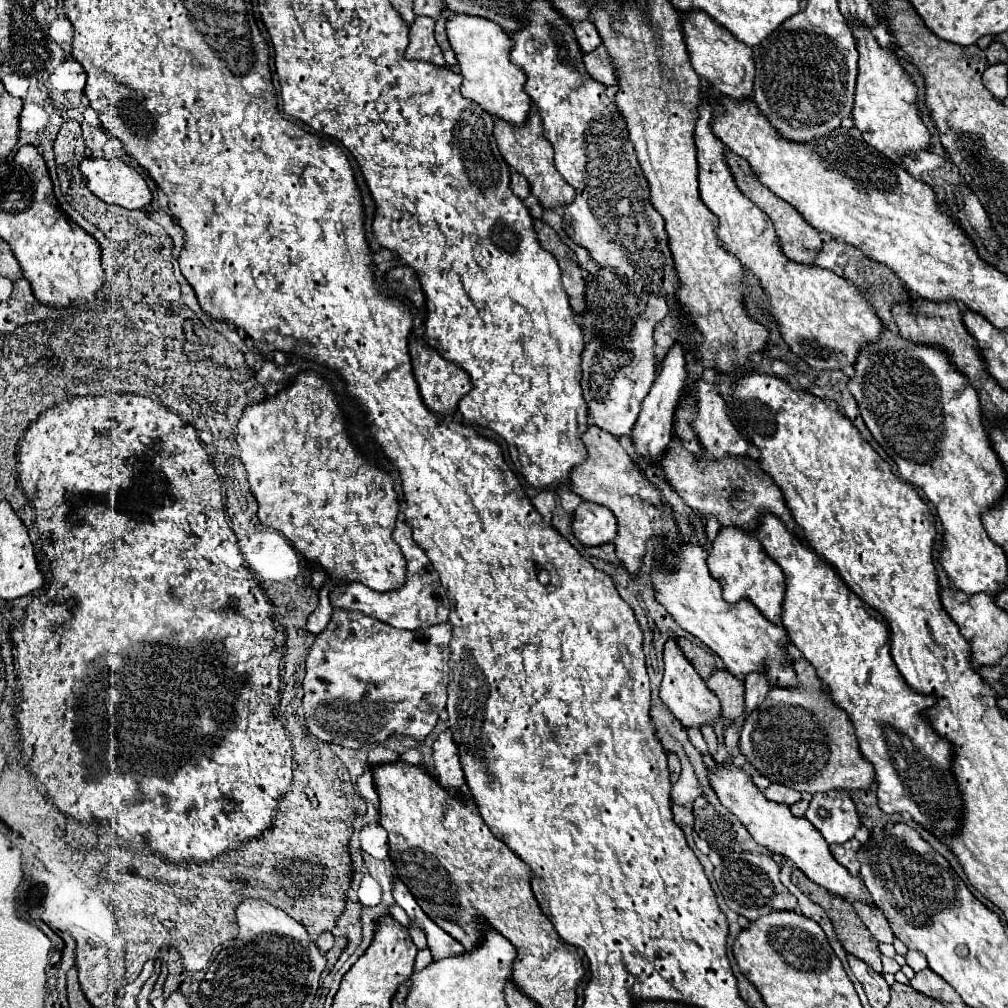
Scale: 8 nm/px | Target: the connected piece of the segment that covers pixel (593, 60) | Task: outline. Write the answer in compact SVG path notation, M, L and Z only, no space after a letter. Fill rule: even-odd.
M599 46L593 52L585 54L583 56L583 64L585 64L589 76L593 76L603 86L617 84L617 68L615 68L613 60L609 58L605 46Z

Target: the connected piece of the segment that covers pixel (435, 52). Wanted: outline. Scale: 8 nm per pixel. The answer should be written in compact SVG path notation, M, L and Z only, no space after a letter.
M417 16L417 20L409 28L409 46L405 50L405 58L433 62L435 66L445 66L445 58L441 48L433 38L435 20L429 16Z

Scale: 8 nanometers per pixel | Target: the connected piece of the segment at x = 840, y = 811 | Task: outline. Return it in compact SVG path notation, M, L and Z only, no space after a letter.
M845 790L815 794L805 818L821 832L827 844L845 844L859 828L859 814Z

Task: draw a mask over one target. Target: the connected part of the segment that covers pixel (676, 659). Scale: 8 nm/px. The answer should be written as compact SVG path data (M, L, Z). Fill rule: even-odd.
M669 638L665 642L665 652L663 652L663 662L665 662L665 674L663 674L663 682L661 682L661 690L659 690L659 698L663 700L663 704L675 714L675 718L679 718L679 722L683 726L695 726L701 728L703 724L713 724L713 720L717 720L717 714L721 712L719 708L719 700L717 696L705 686L705 682L701 680L701 676L695 672L695 668L691 666L691 662L683 656L681 648L677 646L675 638Z

